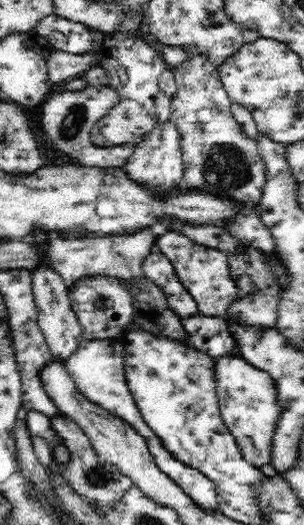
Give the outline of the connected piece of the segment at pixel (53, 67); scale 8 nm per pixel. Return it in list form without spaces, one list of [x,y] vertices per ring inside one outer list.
[[[51,49],[48,58],[48,76],[52,83],[67,82],[80,78],[88,68],[92,68],[99,60],[99,55],[92,53],[83,55],[70,54],[60,50]]]

